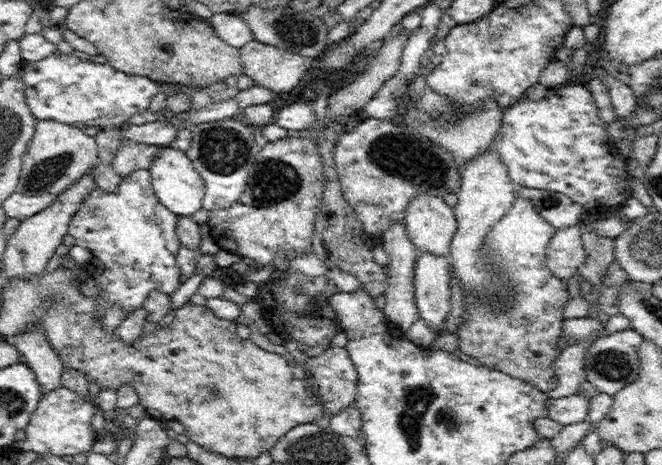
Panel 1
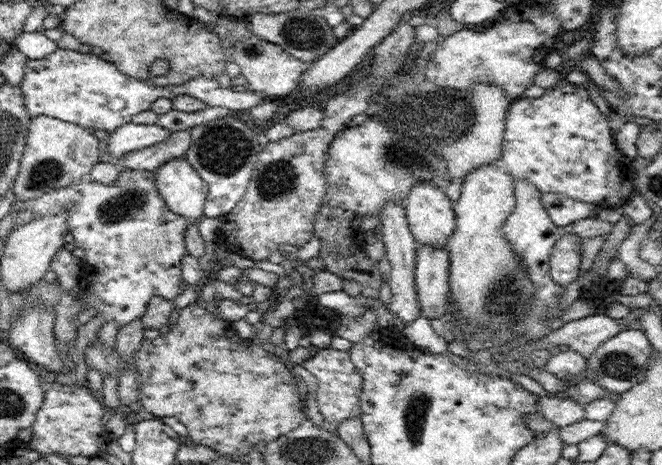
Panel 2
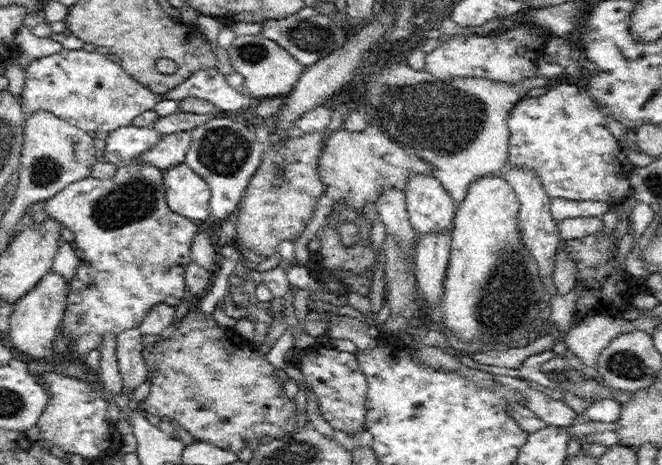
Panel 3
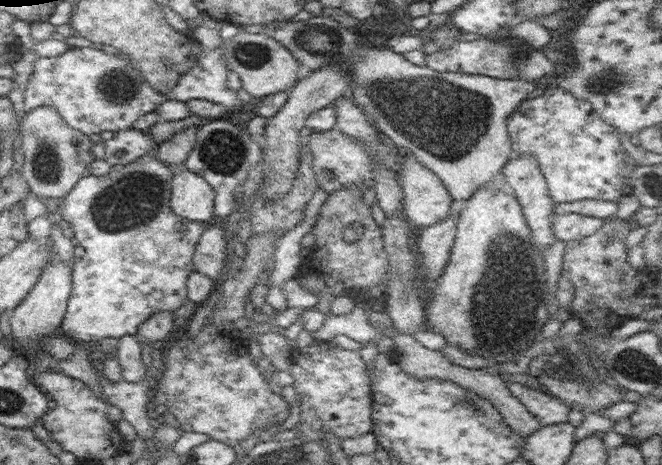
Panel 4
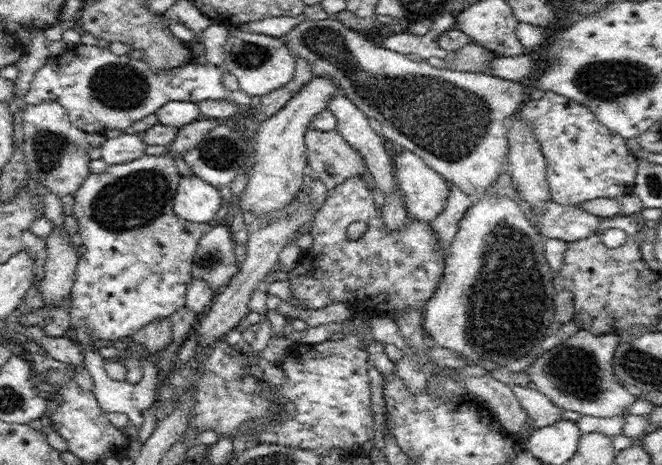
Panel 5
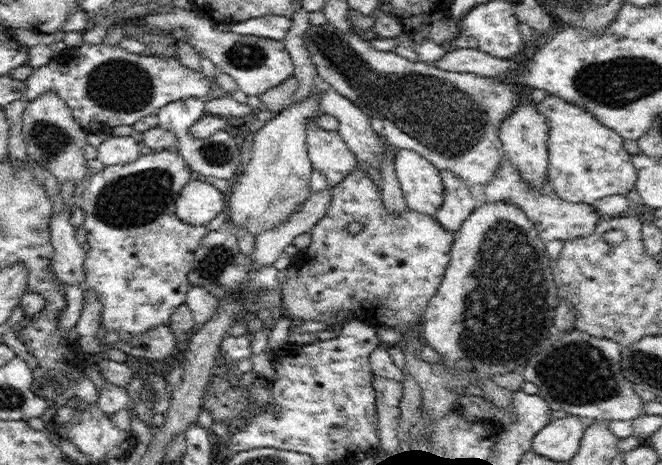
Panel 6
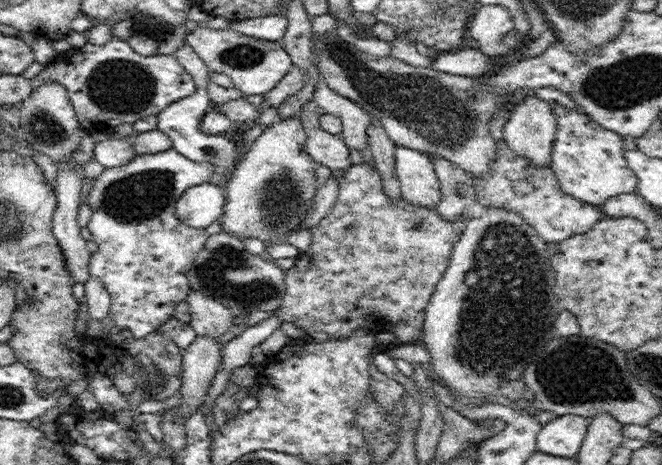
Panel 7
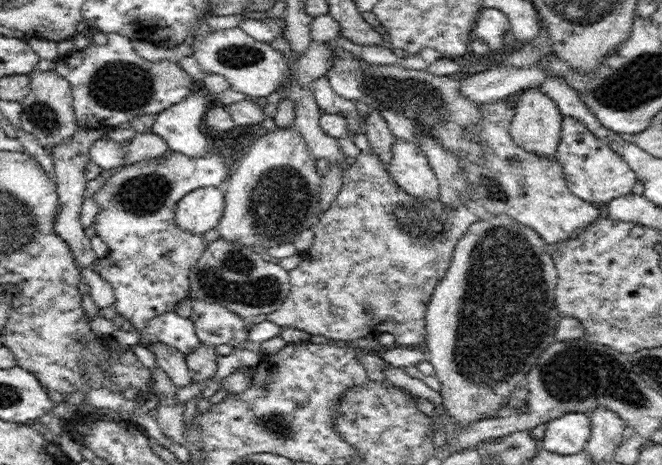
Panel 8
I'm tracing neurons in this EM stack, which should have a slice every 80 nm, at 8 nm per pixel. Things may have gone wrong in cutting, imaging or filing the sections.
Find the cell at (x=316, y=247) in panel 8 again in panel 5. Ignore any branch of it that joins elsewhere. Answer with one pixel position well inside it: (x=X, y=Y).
(x=384, y=272)

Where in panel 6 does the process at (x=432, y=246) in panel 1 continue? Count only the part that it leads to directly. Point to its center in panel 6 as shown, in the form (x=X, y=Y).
(x=421, y=182)

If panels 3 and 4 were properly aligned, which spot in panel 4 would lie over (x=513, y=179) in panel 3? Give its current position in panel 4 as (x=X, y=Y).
(x=513, y=179)

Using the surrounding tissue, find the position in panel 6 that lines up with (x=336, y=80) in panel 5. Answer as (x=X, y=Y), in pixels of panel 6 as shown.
(x=336, y=80)

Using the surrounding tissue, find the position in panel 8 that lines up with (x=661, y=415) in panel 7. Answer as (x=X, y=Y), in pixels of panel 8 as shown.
(x=661, y=415)

